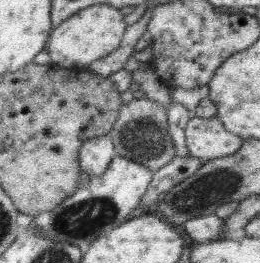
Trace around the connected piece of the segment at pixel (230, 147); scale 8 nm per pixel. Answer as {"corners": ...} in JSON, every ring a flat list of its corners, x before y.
{"corners":[[191,116,184,129,188,153,204,161,234,155,243,144,243,139,229,132,216,116]]}

